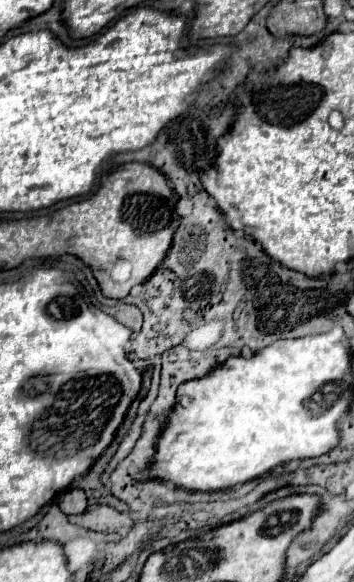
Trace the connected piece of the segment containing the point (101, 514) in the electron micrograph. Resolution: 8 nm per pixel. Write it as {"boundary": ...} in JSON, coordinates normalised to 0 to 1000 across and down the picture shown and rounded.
{"boundary":[[[260,866],[243,873],[237,883],[198,887],[192,890],[203,900],[220,900],[249,911],[277,911],[277,914],[328,914],[328,918],[356,918],[373,907],[373,893],[362,883],[345,883],[311,869],[288,866]]]}

